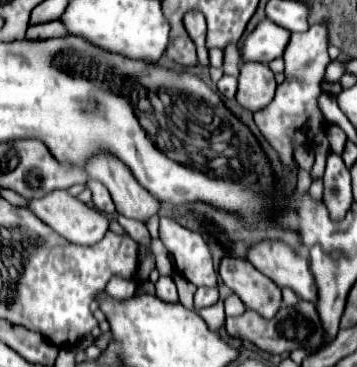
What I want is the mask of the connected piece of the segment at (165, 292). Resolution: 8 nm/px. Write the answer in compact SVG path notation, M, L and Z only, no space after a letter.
M161 276L155 284L157 288L157 298L161 298L163 302L167 304L177 304L179 302L179 294L177 294L177 288L175 288L175 282L171 278L165 278Z

